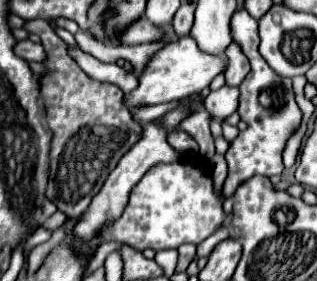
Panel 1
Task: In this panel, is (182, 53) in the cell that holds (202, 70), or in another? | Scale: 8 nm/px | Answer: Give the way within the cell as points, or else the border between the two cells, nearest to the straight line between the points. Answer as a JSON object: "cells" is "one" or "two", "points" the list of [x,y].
{"cells":"one","points":[[192,63]]}

